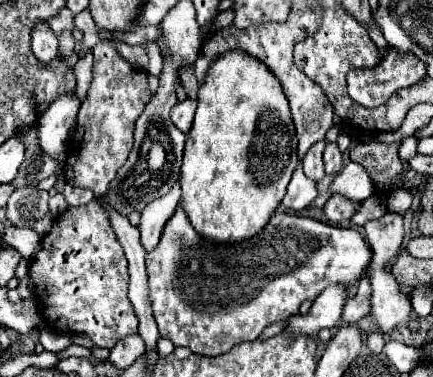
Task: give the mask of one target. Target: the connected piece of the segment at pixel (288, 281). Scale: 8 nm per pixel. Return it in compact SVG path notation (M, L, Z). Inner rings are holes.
M178 206L176 214L164 226L160 244L146 254L150 302L162 338L172 340L174 346L186 346L196 354L226 354L236 344L256 340L266 326L298 314L302 302L314 302L324 288L334 284L352 288L372 260L372 248L358 230L336 228L312 218L274 214L258 236L240 244L210 244L208 240L200 240Z

